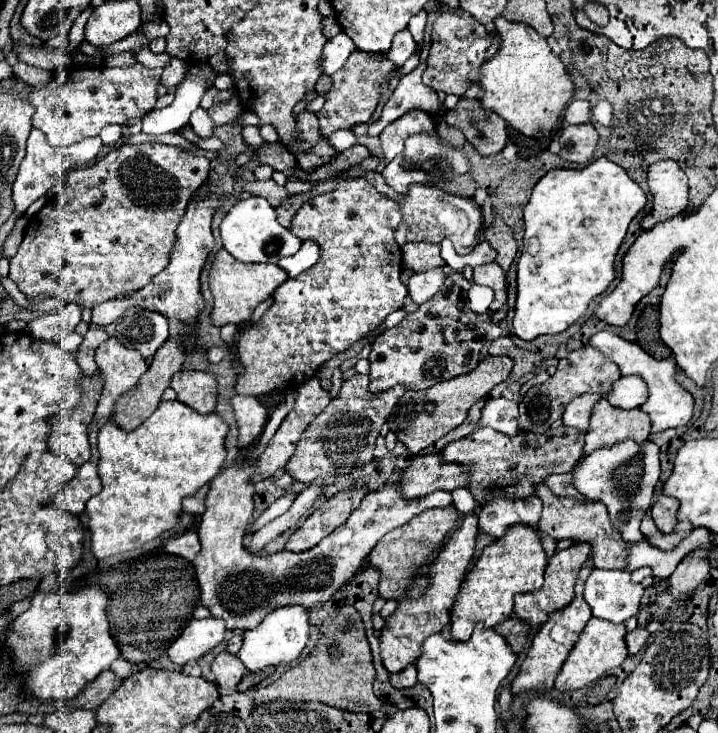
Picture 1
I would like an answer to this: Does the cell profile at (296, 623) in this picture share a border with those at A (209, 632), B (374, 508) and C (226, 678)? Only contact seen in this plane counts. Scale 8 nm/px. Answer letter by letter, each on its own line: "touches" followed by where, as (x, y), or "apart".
A: apart
B: touches (275, 610)
C: touches (242, 662)

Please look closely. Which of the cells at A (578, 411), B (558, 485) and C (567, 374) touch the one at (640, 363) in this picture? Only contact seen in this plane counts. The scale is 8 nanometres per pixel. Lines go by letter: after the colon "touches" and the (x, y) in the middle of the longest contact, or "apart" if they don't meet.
A: apart
B: apart
C: touches (606, 357)

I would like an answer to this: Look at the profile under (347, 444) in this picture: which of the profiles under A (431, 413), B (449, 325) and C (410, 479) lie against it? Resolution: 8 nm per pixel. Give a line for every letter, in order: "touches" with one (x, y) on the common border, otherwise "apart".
A: touches (395, 404)
B: touches (386, 389)
C: apart

